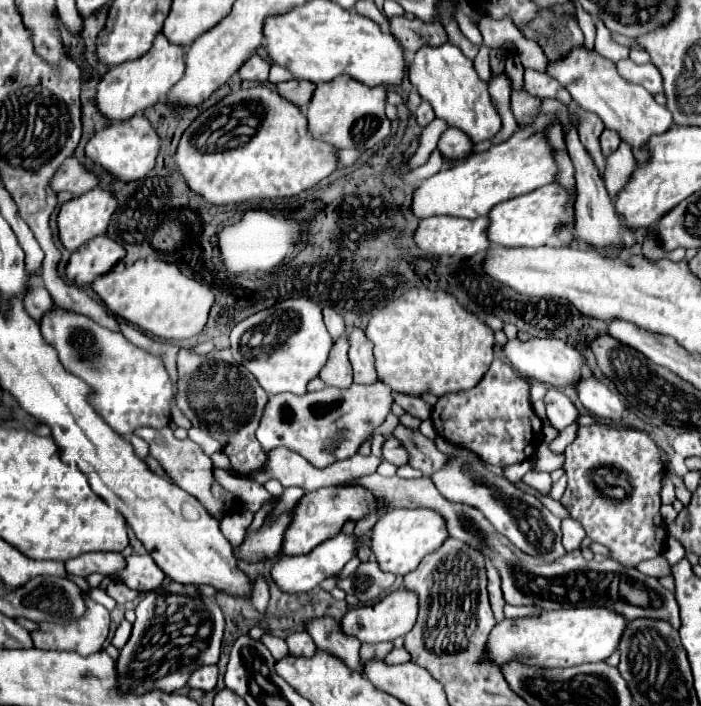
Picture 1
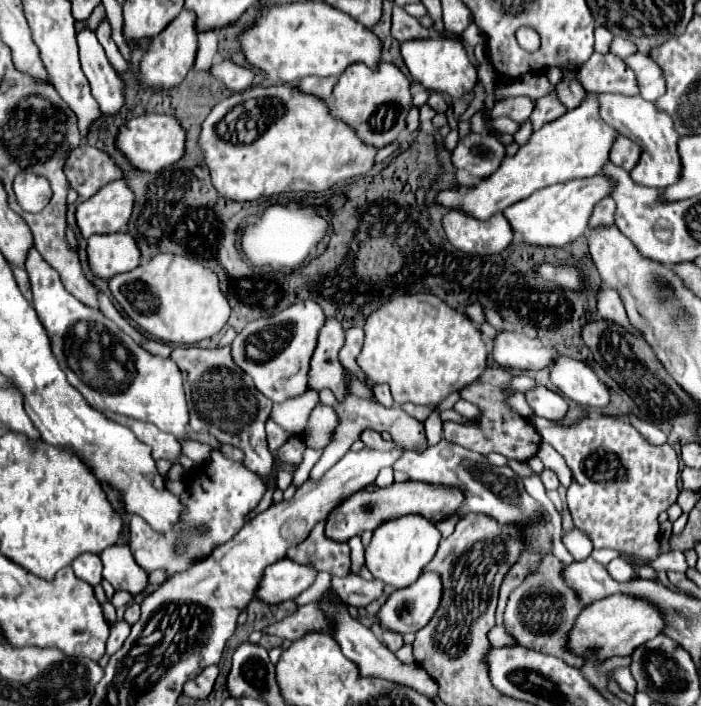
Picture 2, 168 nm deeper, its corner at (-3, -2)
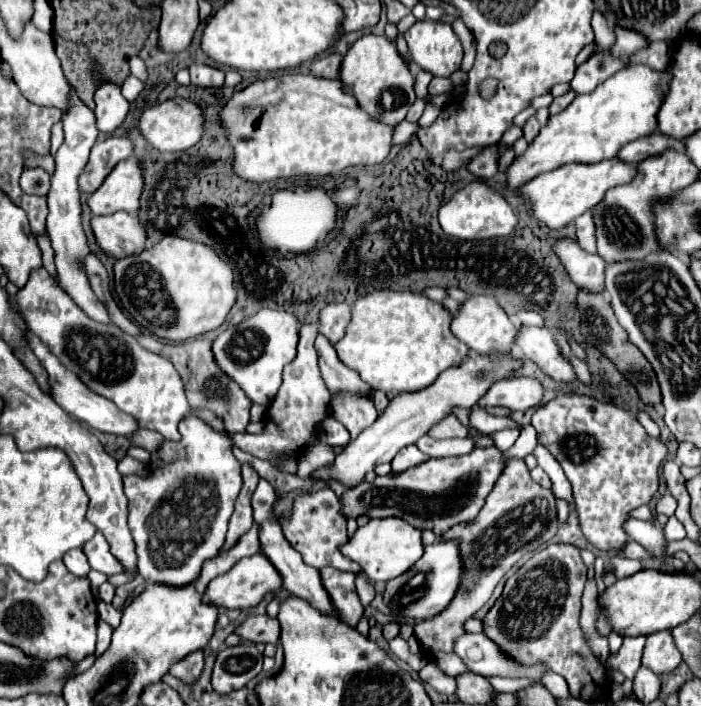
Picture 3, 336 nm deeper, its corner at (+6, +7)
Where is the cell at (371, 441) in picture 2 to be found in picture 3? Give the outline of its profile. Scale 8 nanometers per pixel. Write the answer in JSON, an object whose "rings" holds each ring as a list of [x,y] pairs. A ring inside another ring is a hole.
{"rings":[[[337,392],[331,396],[329,410],[331,416],[337,418],[349,430],[351,440],[355,440],[361,434],[361,430],[369,428],[377,418],[377,410],[369,394]]]}

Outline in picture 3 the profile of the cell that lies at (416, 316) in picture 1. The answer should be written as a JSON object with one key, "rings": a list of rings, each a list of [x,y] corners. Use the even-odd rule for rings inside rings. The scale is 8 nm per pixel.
{"rings":[[[375,290],[351,308],[351,322],[345,336],[335,344],[339,360],[355,370],[363,382],[383,392],[423,390],[449,366],[465,360],[469,348],[451,334],[451,314],[423,294]]]}

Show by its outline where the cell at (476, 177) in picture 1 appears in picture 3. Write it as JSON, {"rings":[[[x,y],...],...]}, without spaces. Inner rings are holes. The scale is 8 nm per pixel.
{"rings":[[[635,64],[629,66],[629,70],[619,70],[605,82],[601,82],[591,94],[579,94],[563,112],[555,114],[549,118],[547,126],[541,128],[539,136],[529,144],[527,152],[509,166],[507,170],[507,184],[511,188],[517,188],[519,184],[525,184],[539,176],[541,172],[555,170],[557,166],[569,164],[569,162],[601,162],[601,160],[611,160],[617,158],[617,152],[631,140],[649,136],[657,130],[657,112],[659,106],[663,104],[665,94],[669,92],[669,82],[671,74],[667,70],[653,70],[645,64]]]}

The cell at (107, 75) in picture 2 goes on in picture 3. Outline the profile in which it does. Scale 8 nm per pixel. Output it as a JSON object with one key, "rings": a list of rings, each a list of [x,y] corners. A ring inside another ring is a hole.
{"rings":[[[101,82],[101,86],[97,86],[95,104],[97,130],[103,134],[113,134],[129,114],[129,102],[123,98],[121,88],[109,86],[107,82]]]}

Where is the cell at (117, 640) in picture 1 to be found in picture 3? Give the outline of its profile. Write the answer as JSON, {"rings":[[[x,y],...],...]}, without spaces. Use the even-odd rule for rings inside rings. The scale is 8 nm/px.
{"rings":[[[99,622],[99,628],[97,628],[97,650],[95,650],[95,656],[101,656],[109,642],[111,642],[111,634],[113,634],[113,628],[107,624],[107,622]]]}

